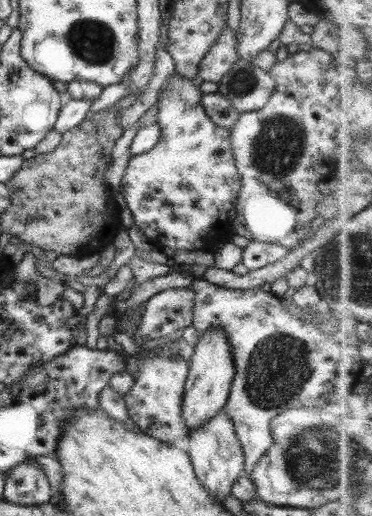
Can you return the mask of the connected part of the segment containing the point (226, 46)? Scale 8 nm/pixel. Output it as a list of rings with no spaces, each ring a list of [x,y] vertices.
[[[226,24],[218,33],[209,51],[202,57],[197,75],[203,81],[217,83],[235,62],[237,62],[235,34]]]

